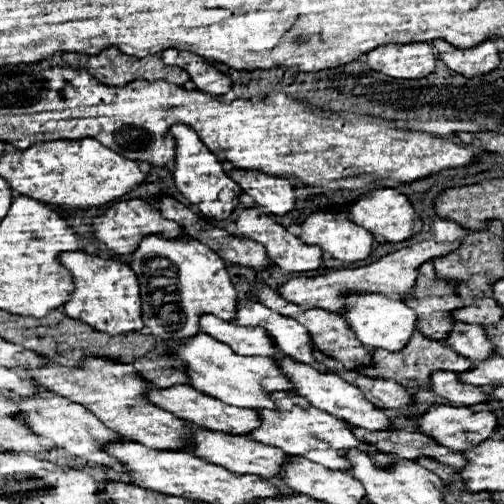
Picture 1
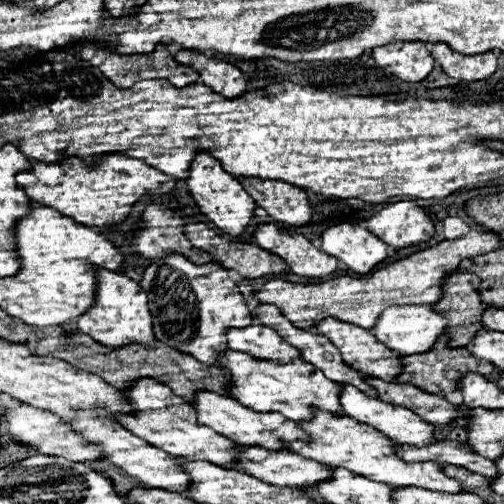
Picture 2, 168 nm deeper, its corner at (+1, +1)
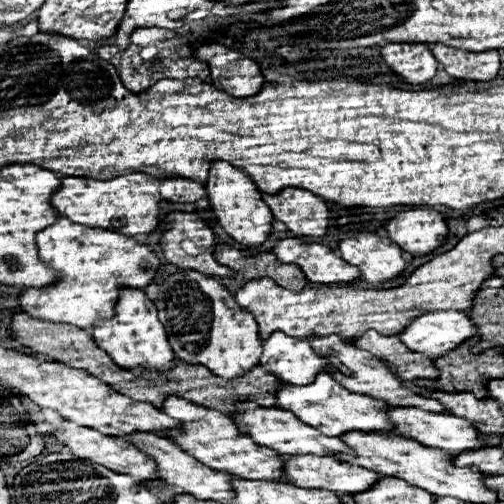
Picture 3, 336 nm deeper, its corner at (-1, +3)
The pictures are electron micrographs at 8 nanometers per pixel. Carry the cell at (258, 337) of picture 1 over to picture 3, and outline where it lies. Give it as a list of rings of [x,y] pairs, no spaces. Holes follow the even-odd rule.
[[[275,331],[261,343],[263,353],[259,365],[267,373],[279,377],[283,383],[307,385],[319,371],[327,371],[329,365],[347,373],[347,369],[337,359],[321,359],[319,355],[315,355],[305,339]]]

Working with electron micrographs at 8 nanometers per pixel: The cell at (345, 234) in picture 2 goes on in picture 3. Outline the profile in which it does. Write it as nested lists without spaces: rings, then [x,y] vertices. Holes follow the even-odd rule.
[[[355,233],[339,243],[339,255],[355,265],[369,285],[393,279],[405,269],[401,249],[379,233]]]

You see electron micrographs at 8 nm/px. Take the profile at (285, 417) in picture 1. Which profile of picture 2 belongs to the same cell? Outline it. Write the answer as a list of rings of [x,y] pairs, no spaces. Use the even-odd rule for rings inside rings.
[[[317,413],[311,421],[301,423],[305,433],[311,437],[311,441],[295,441],[289,445],[293,453],[305,455],[309,459],[315,459],[329,467],[345,467],[353,473],[359,473],[373,481],[383,481],[393,487],[423,487],[431,491],[445,491],[445,493],[461,493],[463,487],[457,479],[451,479],[445,475],[443,467],[437,463],[409,463],[397,457],[395,443],[389,437],[383,437],[381,431],[359,423],[347,415],[339,417],[333,413]]]

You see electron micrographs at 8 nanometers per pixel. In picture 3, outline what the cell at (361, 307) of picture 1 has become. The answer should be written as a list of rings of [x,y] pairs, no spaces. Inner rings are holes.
[[[429,311],[415,317],[397,337],[411,351],[431,359],[445,355],[475,333],[469,315],[463,311]]]

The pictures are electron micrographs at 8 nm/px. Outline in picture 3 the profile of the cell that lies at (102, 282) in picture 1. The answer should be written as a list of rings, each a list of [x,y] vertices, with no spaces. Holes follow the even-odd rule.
[[[121,287],[119,299],[115,303],[115,315],[111,319],[97,321],[93,327],[95,343],[119,365],[141,373],[143,367],[147,369],[171,369],[175,363],[175,353],[171,351],[165,335],[163,323],[157,319],[155,303],[141,291],[131,287]]]

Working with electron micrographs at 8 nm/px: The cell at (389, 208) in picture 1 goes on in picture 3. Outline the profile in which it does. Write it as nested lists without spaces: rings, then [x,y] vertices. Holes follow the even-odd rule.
[[[405,209],[385,225],[387,237],[411,255],[427,255],[447,235],[447,223],[435,209]]]

